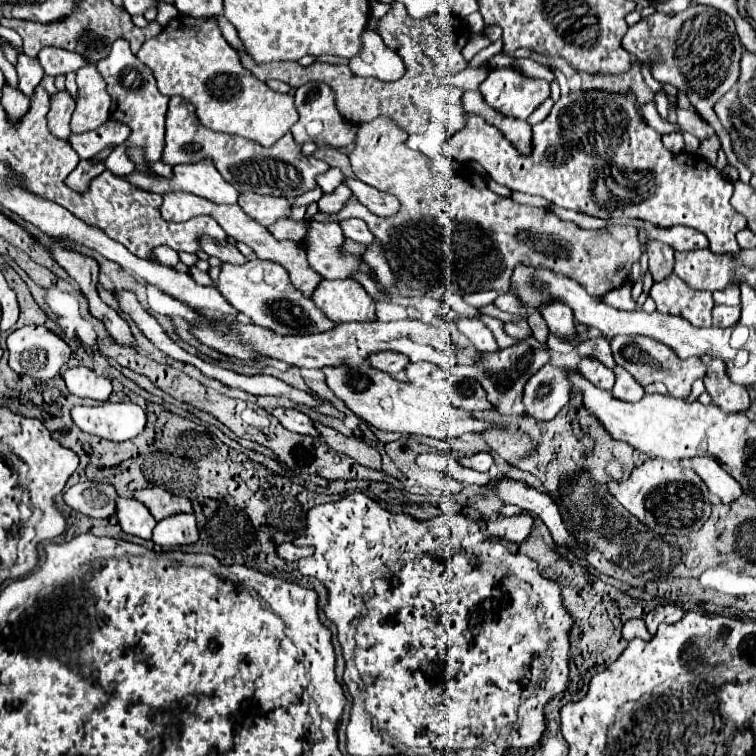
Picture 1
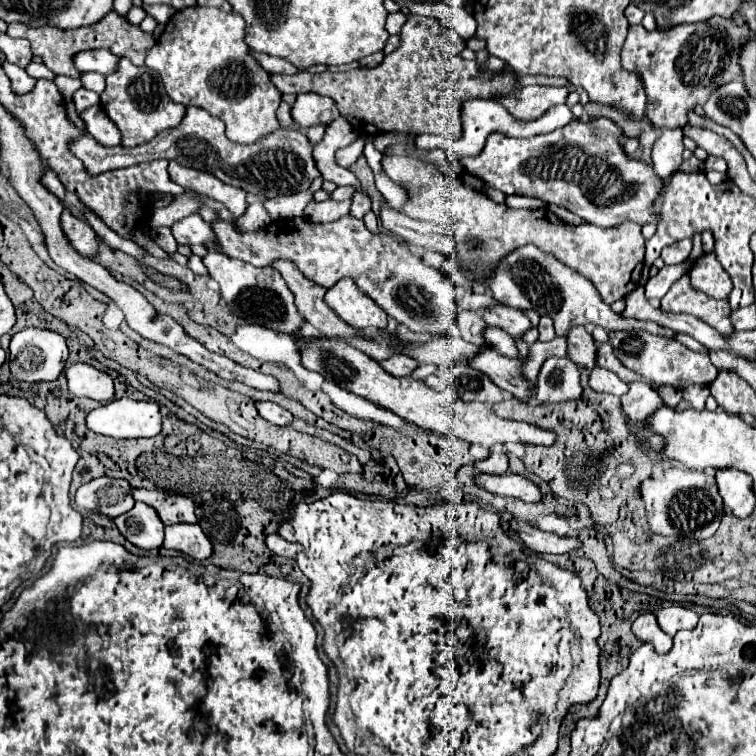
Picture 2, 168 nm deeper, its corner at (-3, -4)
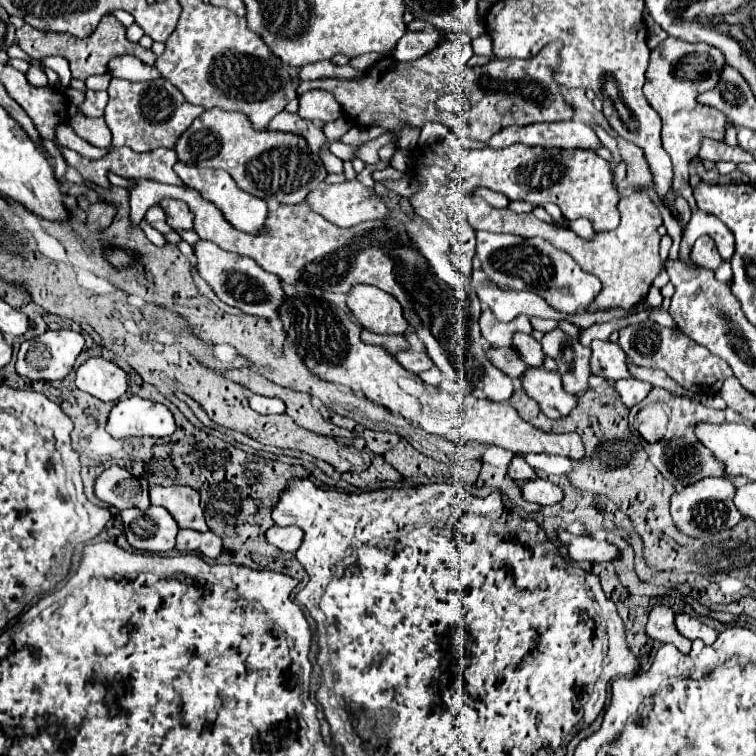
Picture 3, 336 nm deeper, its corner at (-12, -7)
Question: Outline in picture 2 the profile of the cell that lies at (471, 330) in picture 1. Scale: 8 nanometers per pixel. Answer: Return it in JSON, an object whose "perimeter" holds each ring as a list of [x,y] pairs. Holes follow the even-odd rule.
{"perimeter":[[[487,328],[483,336],[485,336],[485,344],[487,344],[489,348],[497,350],[497,352],[503,354],[503,356],[517,358],[515,342],[513,342],[513,338],[511,338],[507,332],[503,332],[503,330],[499,330],[499,328]]]}

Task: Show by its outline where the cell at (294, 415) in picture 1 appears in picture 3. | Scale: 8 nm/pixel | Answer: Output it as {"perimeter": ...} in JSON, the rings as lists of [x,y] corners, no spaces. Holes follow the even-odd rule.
{"perimeter":[[[248,393],[248,401],[250,401],[250,407],[258,413],[284,413],[284,403],[280,399],[272,399],[272,397],[262,397],[262,395],[256,395],[256,393]]]}

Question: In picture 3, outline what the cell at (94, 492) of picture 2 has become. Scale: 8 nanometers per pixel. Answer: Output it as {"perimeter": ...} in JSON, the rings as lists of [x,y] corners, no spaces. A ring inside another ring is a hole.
{"perimeter":[[[118,465],[108,467],[96,479],[96,495],[104,503],[120,511],[128,507],[138,507],[138,509],[150,507],[146,479],[134,477],[132,473],[128,473],[124,467],[118,467]]]}

